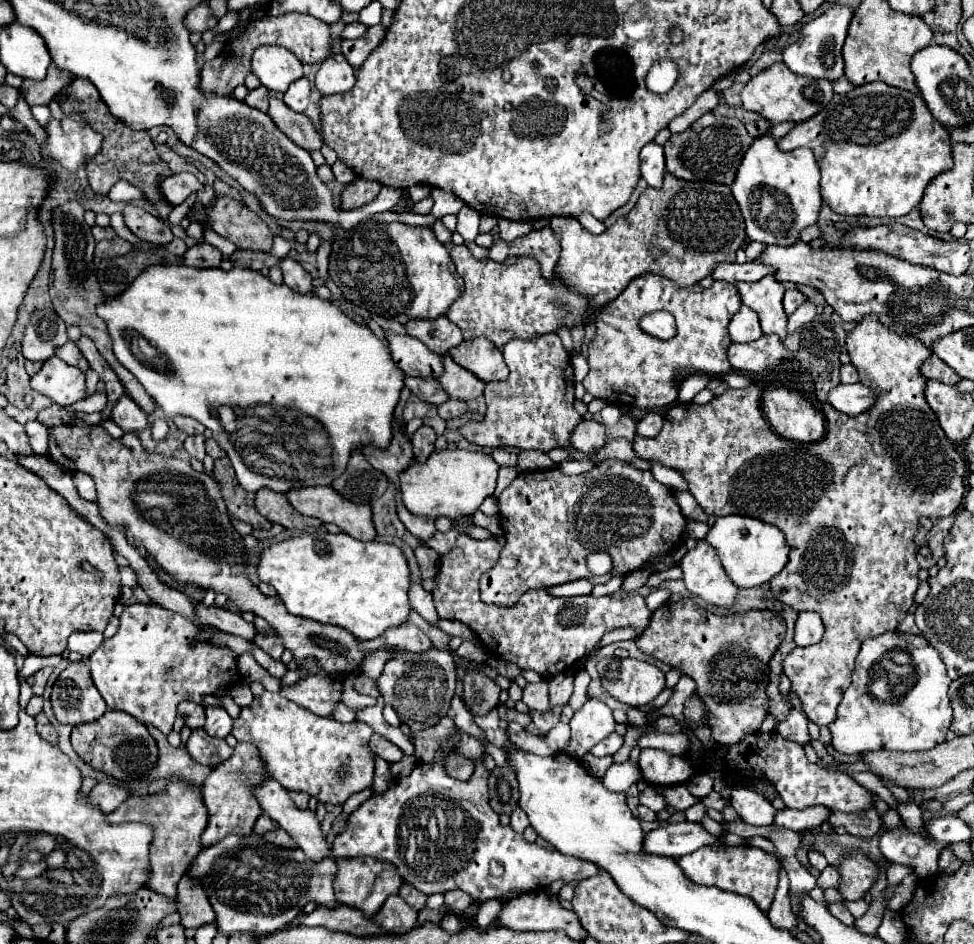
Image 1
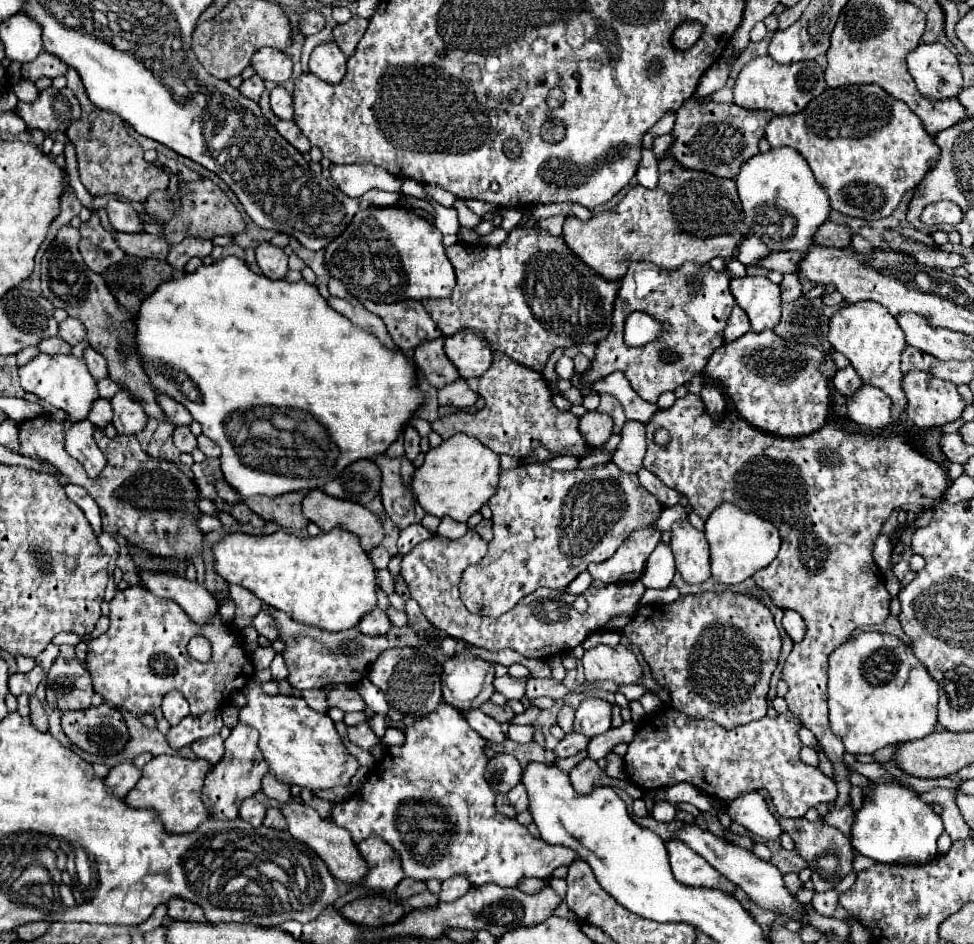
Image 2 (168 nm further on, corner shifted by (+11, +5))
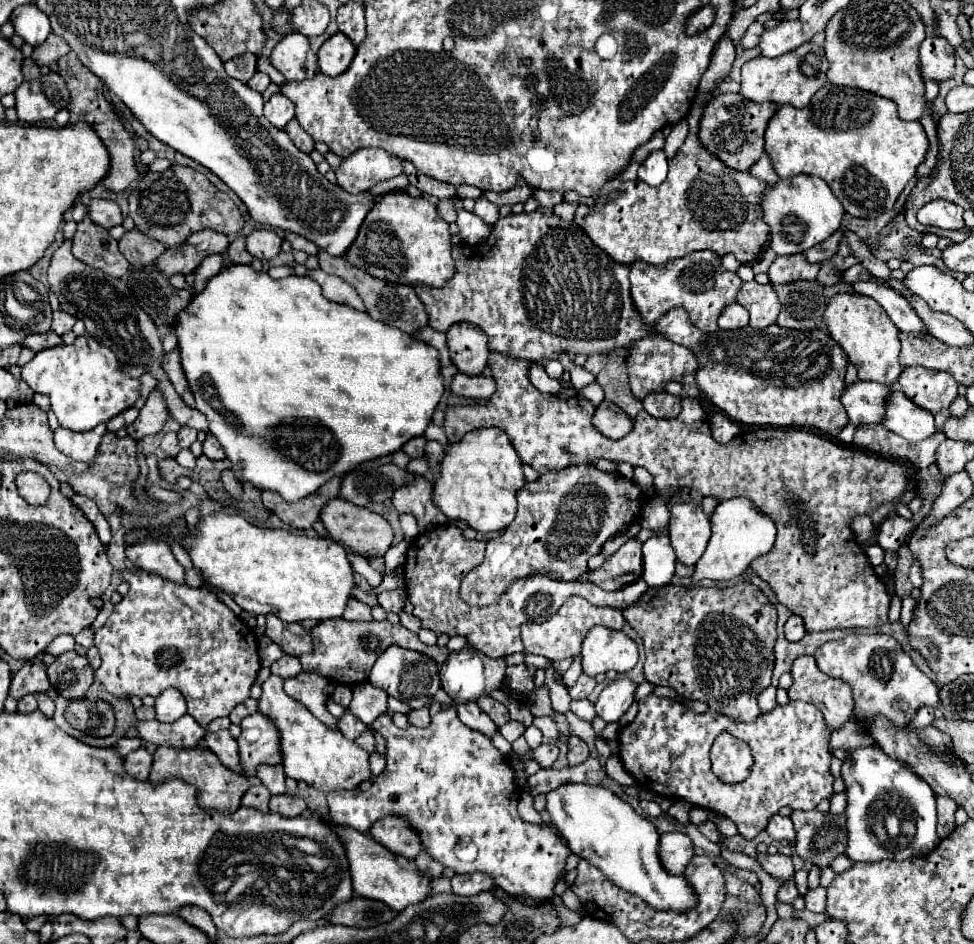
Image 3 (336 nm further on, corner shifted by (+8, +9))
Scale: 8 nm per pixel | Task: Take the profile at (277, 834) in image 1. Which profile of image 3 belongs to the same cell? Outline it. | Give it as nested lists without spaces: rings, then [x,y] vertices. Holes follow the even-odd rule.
[[[281,794],[281,796],[271,796],[269,802],[269,812],[281,814],[285,818],[295,818],[301,816],[307,810],[307,804],[297,798],[297,796],[289,796],[289,794]]]

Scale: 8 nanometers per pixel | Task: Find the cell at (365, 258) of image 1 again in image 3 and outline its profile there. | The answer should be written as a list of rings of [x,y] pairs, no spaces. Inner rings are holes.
[[[389,192],[375,202],[343,258],[373,278],[403,286],[427,284],[441,288],[455,274],[449,224],[439,218],[433,202],[411,198],[407,192]]]

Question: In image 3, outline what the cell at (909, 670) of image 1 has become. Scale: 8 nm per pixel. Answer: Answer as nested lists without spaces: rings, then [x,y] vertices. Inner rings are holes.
[[[849,634],[843,640],[827,642],[817,648],[815,660],[821,672],[847,682],[853,688],[853,714],[861,724],[885,716],[903,730],[921,706],[937,708],[939,704],[939,686],[913,664],[909,654],[903,652],[899,642],[889,634]]]

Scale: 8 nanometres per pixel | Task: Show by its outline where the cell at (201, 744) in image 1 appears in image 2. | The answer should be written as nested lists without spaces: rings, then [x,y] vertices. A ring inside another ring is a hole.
[[[220,734],[210,736],[210,738],[202,738],[202,740],[194,742],[190,748],[198,758],[208,760],[212,766],[218,764],[224,756],[224,740],[220,738]]]

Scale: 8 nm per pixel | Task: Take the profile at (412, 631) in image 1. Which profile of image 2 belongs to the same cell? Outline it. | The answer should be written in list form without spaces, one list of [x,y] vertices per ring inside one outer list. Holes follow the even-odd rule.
[[[374,608],[370,610],[370,614],[364,614],[362,622],[358,622],[358,630],[366,636],[378,636],[378,634],[386,634],[388,630],[392,628],[388,616],[380,610],[380,608]]]

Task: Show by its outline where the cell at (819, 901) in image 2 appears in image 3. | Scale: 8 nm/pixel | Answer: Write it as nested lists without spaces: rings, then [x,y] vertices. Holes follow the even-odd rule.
[[[823,886],[809,890],[805,894],[805,904],[807,904],[807,910],[811,910],[811,912],[823,912],[825,904],[827,904],[827,890]]]

